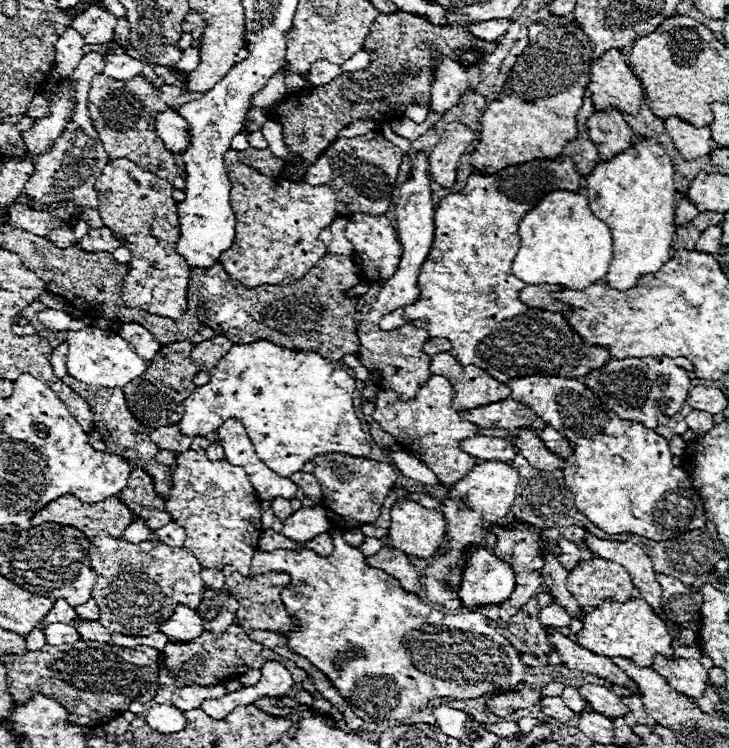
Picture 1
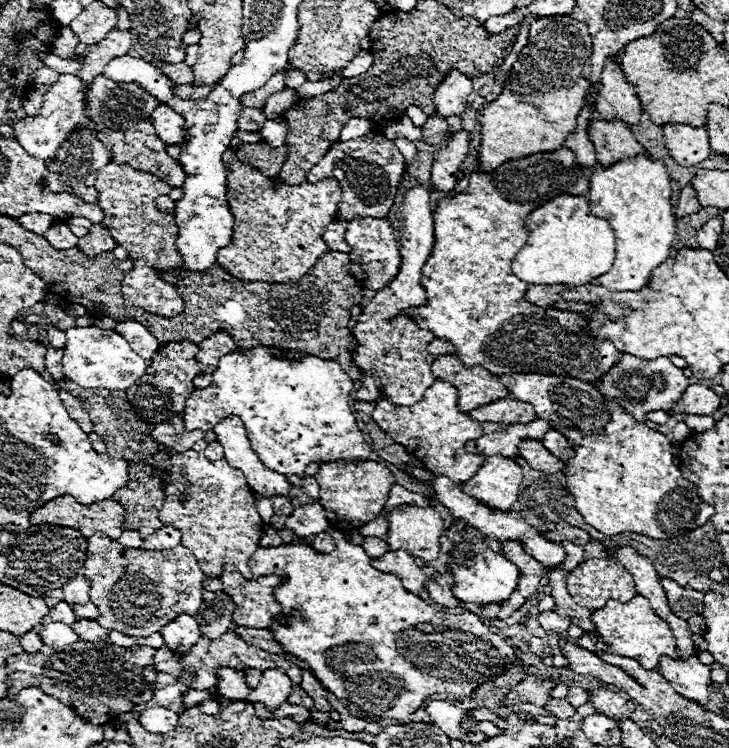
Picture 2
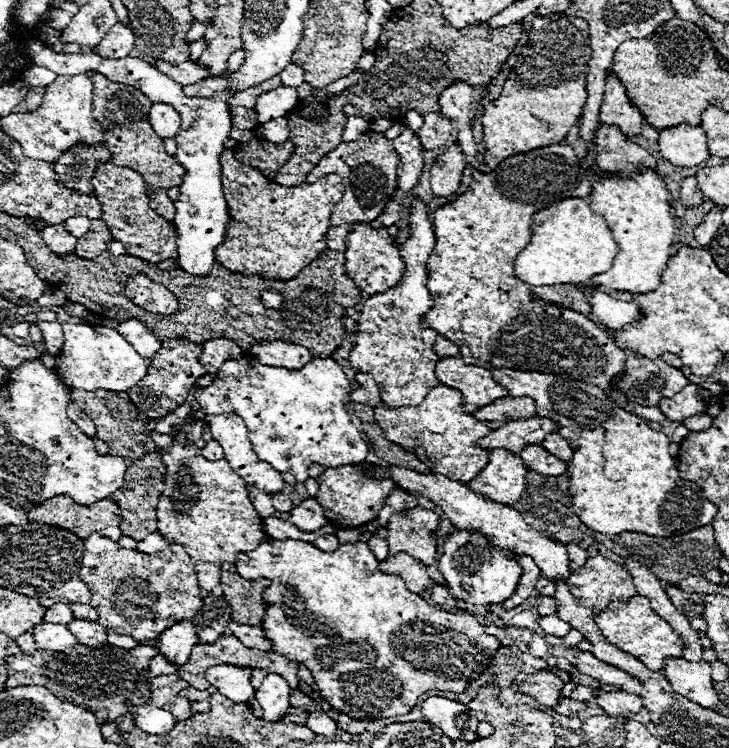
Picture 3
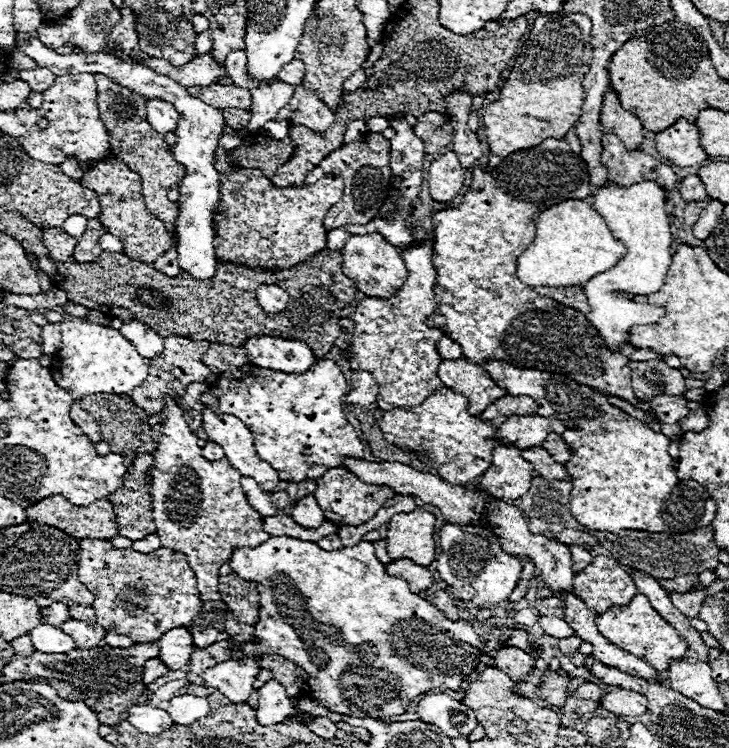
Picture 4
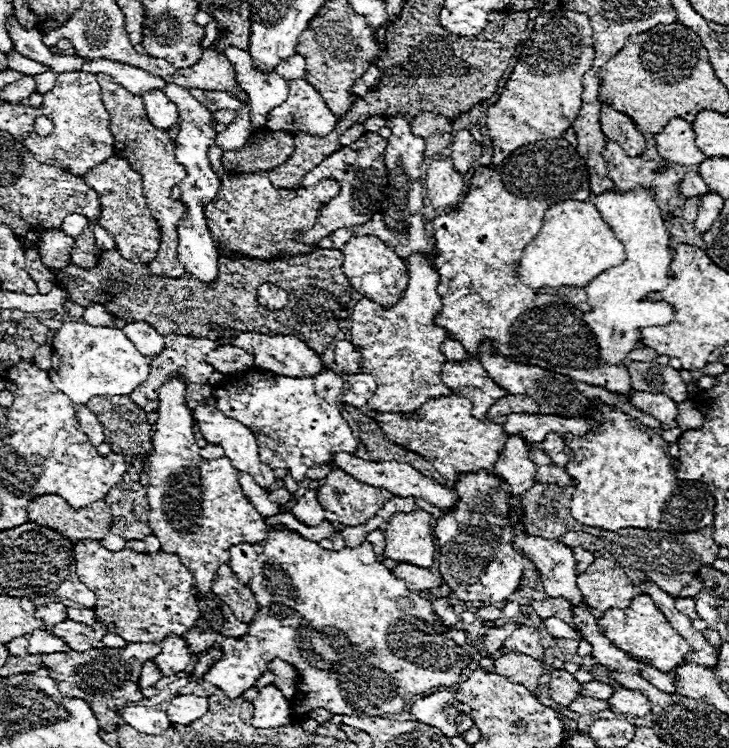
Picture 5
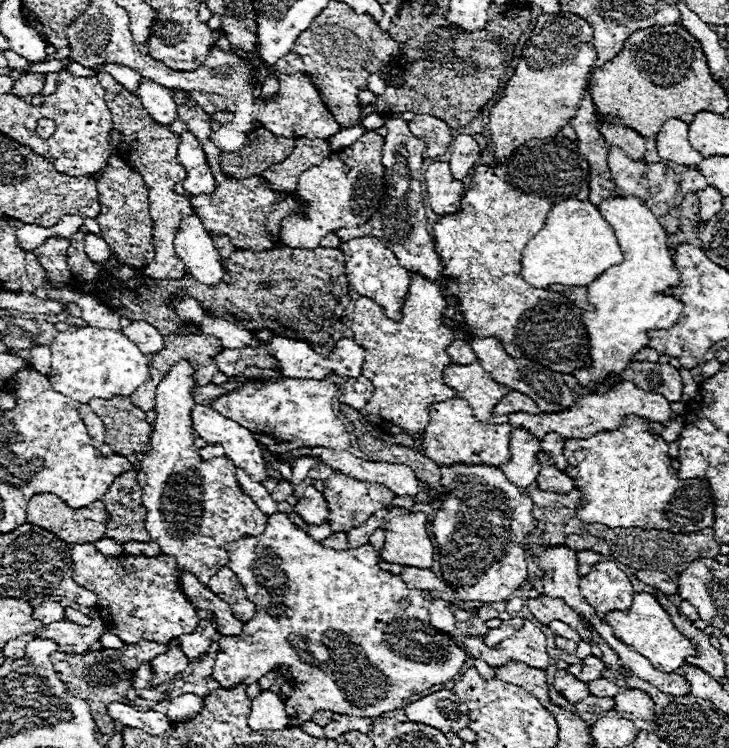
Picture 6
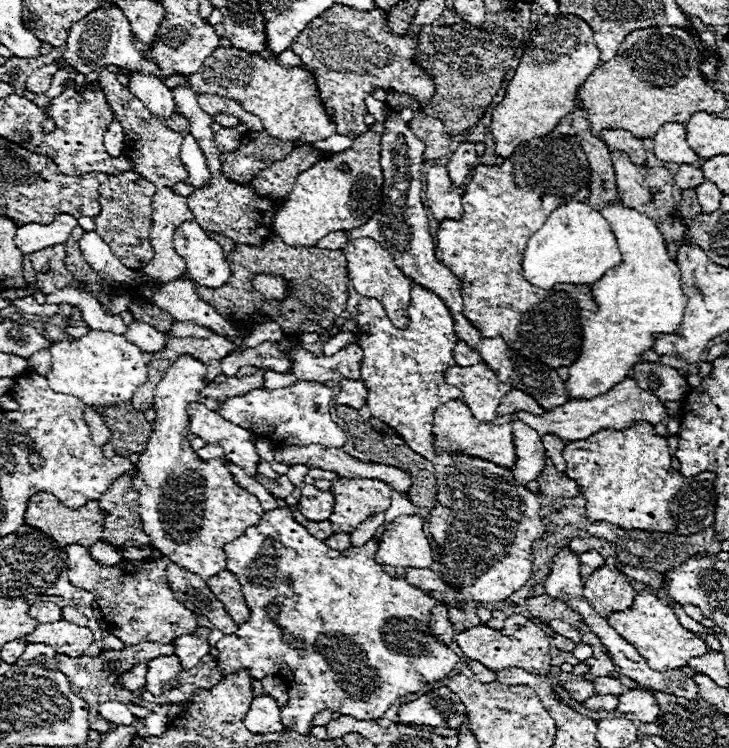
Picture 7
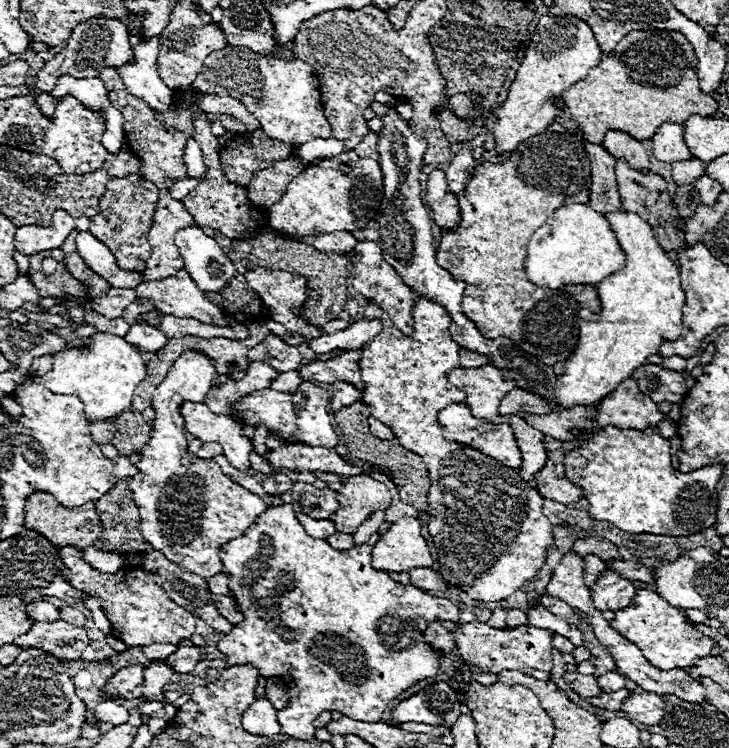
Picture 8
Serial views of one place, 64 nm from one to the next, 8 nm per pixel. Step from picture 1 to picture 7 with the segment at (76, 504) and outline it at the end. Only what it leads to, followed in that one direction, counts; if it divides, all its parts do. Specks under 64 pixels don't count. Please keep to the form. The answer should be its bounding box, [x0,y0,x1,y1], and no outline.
[26,492,104,548]

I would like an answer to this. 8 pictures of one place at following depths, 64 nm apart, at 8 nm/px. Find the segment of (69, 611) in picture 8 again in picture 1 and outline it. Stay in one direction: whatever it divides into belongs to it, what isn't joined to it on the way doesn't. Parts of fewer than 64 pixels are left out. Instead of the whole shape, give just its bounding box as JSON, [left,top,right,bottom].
[76,600,98,620]

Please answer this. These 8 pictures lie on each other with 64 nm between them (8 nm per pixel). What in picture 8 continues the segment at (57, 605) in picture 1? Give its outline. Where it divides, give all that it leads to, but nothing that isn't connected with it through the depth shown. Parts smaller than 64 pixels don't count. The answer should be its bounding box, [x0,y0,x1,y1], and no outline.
[26,602,60,622]

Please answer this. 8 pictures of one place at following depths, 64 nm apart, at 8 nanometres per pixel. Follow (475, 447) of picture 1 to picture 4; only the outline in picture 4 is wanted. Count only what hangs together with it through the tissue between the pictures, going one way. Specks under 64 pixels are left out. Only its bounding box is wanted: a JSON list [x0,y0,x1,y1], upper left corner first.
[496,416,576,448]

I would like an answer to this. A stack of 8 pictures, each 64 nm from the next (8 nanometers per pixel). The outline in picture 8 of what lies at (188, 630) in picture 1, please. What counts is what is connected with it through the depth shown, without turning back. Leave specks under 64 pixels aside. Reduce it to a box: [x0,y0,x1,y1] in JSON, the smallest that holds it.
[140,660,172,702]

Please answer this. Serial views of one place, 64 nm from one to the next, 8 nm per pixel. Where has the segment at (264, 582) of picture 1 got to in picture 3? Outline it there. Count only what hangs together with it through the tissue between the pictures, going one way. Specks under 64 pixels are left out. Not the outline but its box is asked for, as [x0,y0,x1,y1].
[220,564,268,626]

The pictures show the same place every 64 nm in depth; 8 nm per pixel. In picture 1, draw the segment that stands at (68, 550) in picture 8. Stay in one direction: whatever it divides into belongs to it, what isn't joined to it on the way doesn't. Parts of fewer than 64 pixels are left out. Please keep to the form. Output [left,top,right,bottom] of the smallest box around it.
[90,532,204,636]

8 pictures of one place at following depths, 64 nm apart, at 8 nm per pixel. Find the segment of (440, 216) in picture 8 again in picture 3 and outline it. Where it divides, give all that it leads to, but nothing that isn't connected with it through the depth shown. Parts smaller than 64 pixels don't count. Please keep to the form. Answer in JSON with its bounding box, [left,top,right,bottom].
[430,144,466,198]

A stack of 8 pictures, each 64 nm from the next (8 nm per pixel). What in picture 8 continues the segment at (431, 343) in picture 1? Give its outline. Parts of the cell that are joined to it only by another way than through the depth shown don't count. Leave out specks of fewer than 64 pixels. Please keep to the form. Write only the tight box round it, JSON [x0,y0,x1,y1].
[460,348,490,368]

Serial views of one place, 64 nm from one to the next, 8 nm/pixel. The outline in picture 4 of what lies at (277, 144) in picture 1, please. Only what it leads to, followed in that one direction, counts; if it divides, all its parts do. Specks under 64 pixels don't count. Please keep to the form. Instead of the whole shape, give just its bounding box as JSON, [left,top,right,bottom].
[262,120,288,140]

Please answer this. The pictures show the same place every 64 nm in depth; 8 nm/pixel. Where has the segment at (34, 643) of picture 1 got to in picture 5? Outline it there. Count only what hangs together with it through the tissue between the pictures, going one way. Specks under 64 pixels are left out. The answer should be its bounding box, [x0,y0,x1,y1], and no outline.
[6,636,28,654]

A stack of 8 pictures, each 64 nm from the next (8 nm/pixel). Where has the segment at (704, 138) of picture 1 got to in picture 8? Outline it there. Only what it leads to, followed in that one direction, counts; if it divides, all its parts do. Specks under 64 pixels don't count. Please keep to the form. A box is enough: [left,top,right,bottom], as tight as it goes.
[652,122,692,164]

